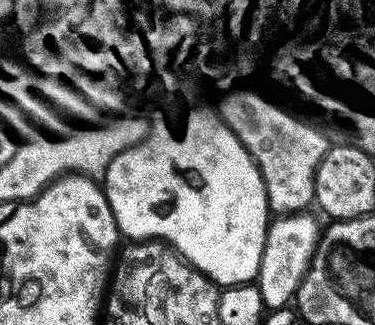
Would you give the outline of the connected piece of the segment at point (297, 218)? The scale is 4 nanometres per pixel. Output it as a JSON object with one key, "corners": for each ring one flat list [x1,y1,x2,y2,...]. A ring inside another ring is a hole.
{"corners":[[310,214,278,216,267,228,264,254,256,277,260,298,264,298,267,309,287,307,297,297,298,287,306,273,307,258,314,255,319,235,320,224]]}

